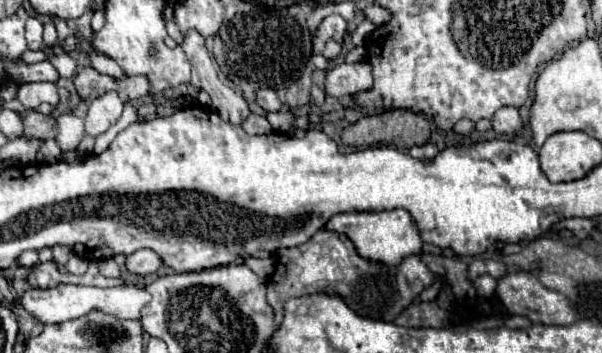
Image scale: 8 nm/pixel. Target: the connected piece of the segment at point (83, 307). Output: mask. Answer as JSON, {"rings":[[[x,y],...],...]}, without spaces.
{"rings":[[[58,285],[54,289],[28,289],[18,297],[20,307],[26,309],[40,323],[64,323],[64,321],[82,317],[92,309],[100,309],[104,313],[116,315],[118,319],[138,319],[140,309],[148,301],[150,301],[150,295],[146,295],[146,291],[140,287],[100,289],[100,287],[84,287],[84,285]]]}

